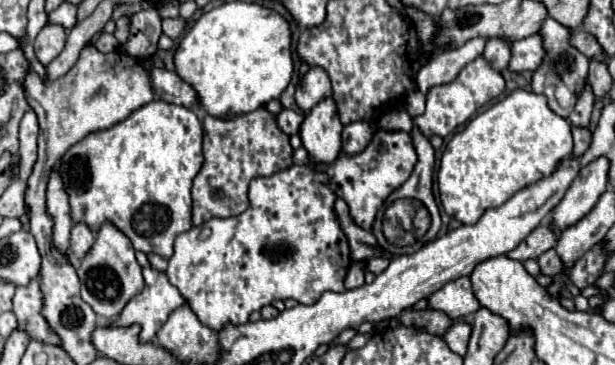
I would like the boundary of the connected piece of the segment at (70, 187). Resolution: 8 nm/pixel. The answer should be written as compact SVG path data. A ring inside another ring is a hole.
M152 100L134 110L124 122L88 134L62 156L60 176L64 178L64 190L68 190L72 222L84 222L92 232L96 232L108 220L132 240L136 250L170 258L176 236L192 228L190 188L202 162L202 124L198 116L184 106Z

